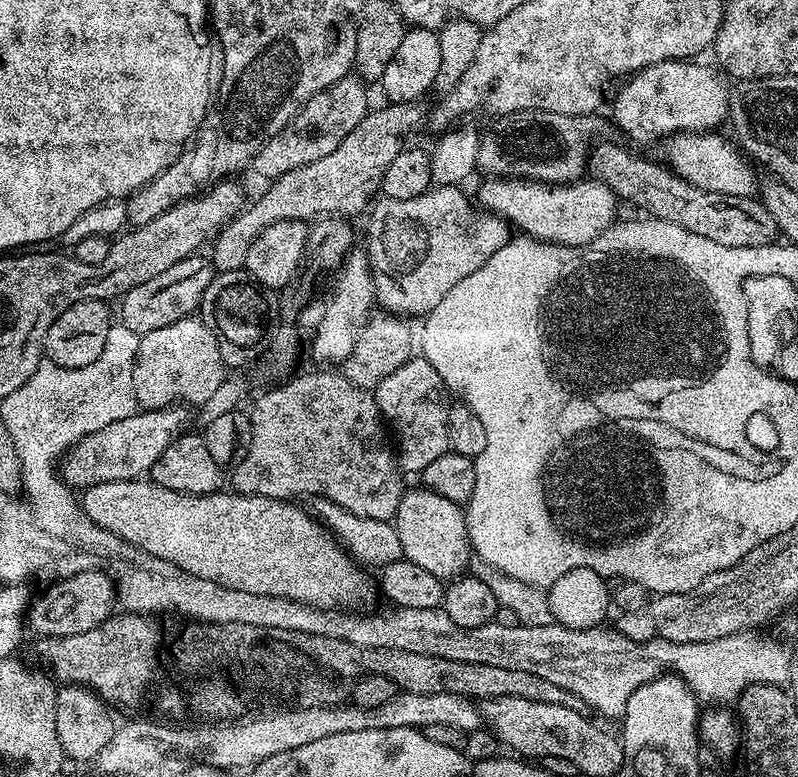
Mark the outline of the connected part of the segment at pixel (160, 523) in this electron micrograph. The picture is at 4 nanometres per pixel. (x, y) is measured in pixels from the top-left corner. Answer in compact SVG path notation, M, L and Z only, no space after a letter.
M151 478L119 480L118 482L98 482L83 489L78 501L80 507L84 509L85 514L89 516L90 520L96 523L98 527L104 529L109 537L125 540L127 544L133 544L133 546L140 548L146 554L154 554L158 558L166 558L166 562L174 562L174 566L178 566L181 573L187 574L189 572L190 575L197 576L200 580L209 580L212 583L209 585L219 586L224 590L229 588L234 590L250 590L250 594L266 594L274 598L286 598L294 602L302 602L315 608L335 608L337 610L363 609L363 604L370 603L375 596L378 596L378 588L374 583L373 577L371 580L367 576L369 573L348 555L344 545L336 539L325 525L323 528L310 513L303 512L296 505L299 503L296 502L275 500L265 496L241 496L240 493L231 490L211 492L205 496L191 496L185 492L166 490L166 486L156 484Z

